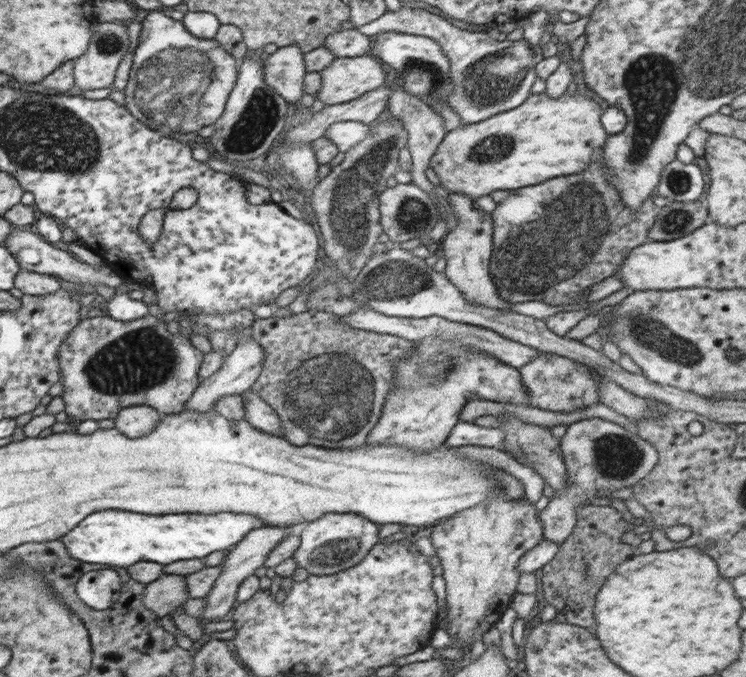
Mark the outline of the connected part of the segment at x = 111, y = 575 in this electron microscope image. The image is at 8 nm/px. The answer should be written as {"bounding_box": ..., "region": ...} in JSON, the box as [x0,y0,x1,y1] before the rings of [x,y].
{"bounding_box":[76,569,122,610],"region":[[[112,569],[86,572],[78,584],[76,592],[88,606],[96,610],[110,608],[119,598],[122,582]]]}

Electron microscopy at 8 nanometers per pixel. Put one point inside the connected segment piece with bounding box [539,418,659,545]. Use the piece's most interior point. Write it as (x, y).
(600, 456)

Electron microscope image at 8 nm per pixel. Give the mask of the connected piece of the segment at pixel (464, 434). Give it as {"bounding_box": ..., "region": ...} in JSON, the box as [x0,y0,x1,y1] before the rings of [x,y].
{"bounding_box":[444,422,505,451],"region":[[[457,422],[452,428],[444,444],[451,447],[479,446],[495,448],[503,451],[505,448],[505,433],[497,428],[486,428],[472,422]]]}

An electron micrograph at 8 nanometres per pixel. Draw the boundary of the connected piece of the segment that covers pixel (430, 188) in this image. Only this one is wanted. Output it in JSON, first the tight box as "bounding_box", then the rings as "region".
{"bounding_box":[388,91,446,204],"region":[[[396,91],[392,98],[390,98],[388,105],[388,111],[396,117],[396,119],[400,119],[402,123],[402,127],[408,132],[408,144],[406,144],[406,148],[410,151],[412,164],[413,164],[413,172],[412,182],[414,185],[420,187],[420,189],[426,191],[430,198],[432,198],[432,202],[434,204],[438,204],[438,199],[434,194],[434,184],[428,181],[426,177],[426,169],[429,167],[428,164],[430,162],[430,158],[434,156],[438,145],[442,142],[444,138],[444,134],[446,131],[444,126],[444,119],[440,114],[434,112],[434,110],[424,103],[418,96],[403,91]]]}

